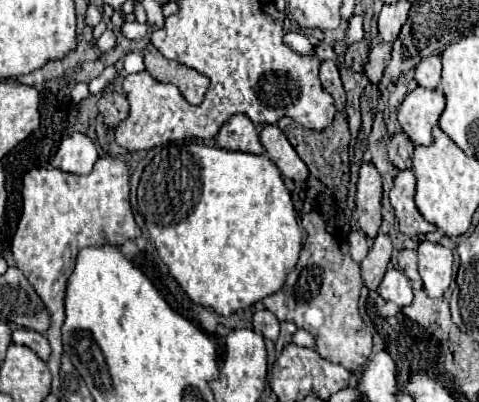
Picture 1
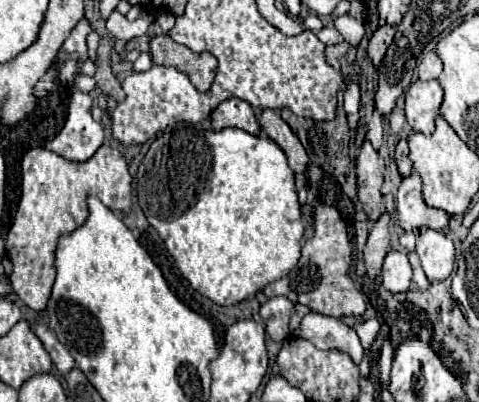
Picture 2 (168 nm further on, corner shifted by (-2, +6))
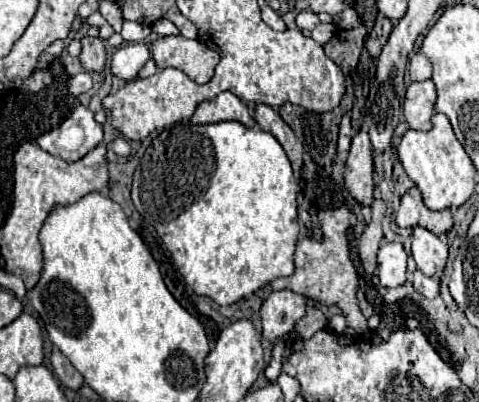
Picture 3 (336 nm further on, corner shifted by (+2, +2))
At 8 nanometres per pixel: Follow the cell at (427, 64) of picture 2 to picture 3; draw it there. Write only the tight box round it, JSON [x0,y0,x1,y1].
[409,51,431,81]

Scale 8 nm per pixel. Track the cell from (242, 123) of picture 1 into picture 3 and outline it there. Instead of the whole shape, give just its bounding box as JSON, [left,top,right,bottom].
[191,91,255,127]

